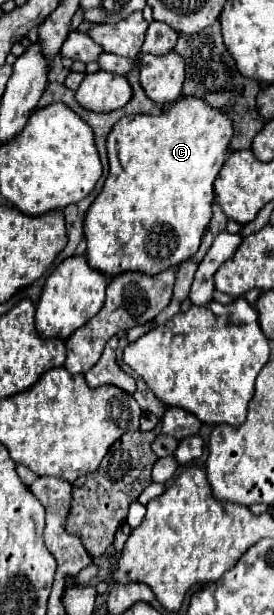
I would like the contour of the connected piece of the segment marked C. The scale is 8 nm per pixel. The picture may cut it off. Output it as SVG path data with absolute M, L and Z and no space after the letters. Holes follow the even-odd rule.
M181 97L157 117L131 115L119 119L107 137L109 177L83 221L83 233L87 239L85 257L89 267L107 277L125 271L157 275L167 269L177 269L181 261L193 257L211 219L213 181L229 155L231 137L231 121L227 121L223 113L215 113L215 109L207 109L197 97ZM119 249L123 255L117 255Z

